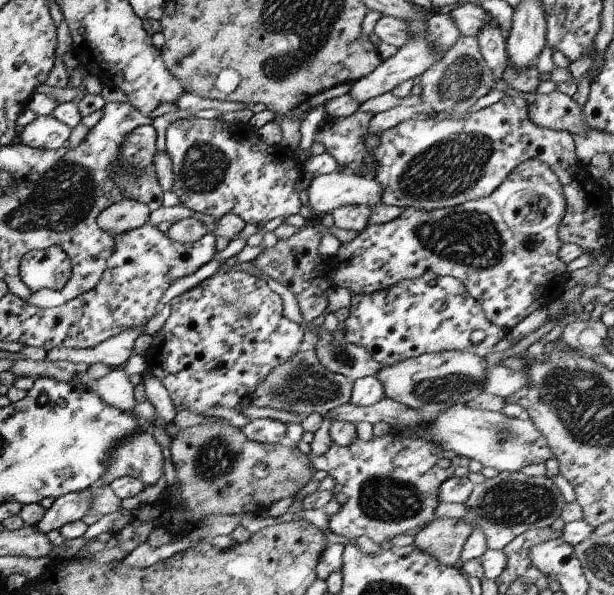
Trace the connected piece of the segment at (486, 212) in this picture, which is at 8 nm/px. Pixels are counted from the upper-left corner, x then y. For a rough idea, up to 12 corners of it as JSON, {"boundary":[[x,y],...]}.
{"boundary":[[533,158],[485,198],[338,246],[354,296],[456,278],[508,331],[564,290],[566,210]]}

